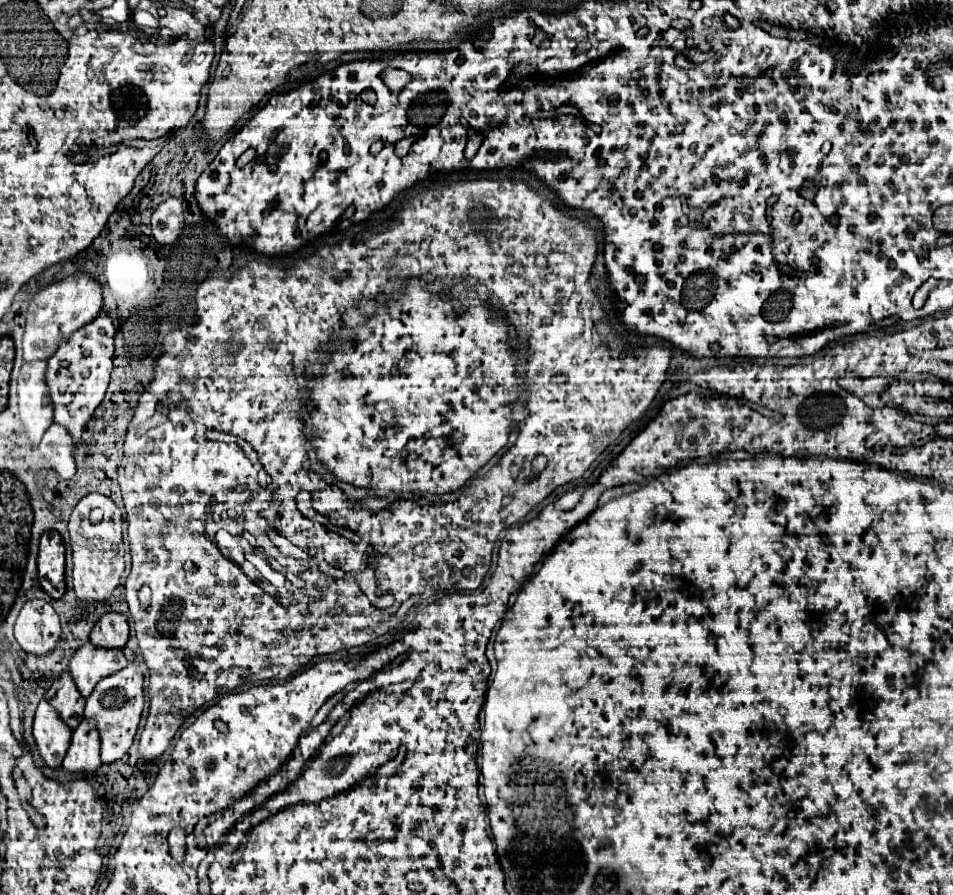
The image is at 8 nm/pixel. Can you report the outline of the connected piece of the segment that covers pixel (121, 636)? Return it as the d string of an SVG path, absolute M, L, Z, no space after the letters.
M107 613L103 615L91 631L93 645L101 645L103 649L123 649L129 639L129 625L125 615Z

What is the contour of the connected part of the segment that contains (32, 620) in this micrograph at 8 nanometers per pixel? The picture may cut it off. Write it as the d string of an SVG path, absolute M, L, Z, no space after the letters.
M43 599L27 601L15 623L15 639L29 655L49 655L61 639L59 615Z

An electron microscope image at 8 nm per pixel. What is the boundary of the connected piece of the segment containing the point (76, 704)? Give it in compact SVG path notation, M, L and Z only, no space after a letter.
M65 671L59 679L53 681L53 685L47 691L47 701L57 709L59 717L65 721L67 727L75 729L79 721L83 719L83 709L85 709L85 699L79 695L77 687L73 687L73 679L69 671Z

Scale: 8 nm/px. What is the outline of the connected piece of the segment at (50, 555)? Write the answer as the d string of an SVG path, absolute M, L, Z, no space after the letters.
M47 531L41 535L37 567L41 589L49 597L59 599L65 593L65 547L57 531Z

